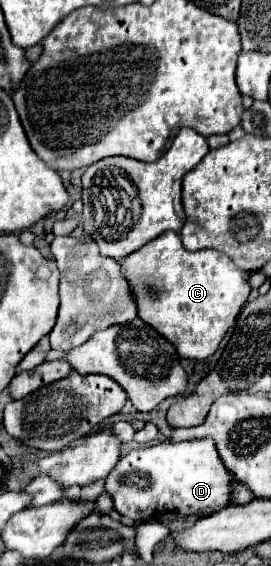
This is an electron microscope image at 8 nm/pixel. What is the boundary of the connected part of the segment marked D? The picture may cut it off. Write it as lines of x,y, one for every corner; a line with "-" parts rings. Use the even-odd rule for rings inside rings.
193,440
193,442
161,442
153,446
135,448
129,454
121,456
117,466
109,472
105,478
105,492
111,494
115,502
115,510
127,516
133,522
147,522
157,514
163,514
167,510
179,510
181,514
211,514
217,512
231,502
229,484
235,478
223,468
221,458
217,456
213,440

